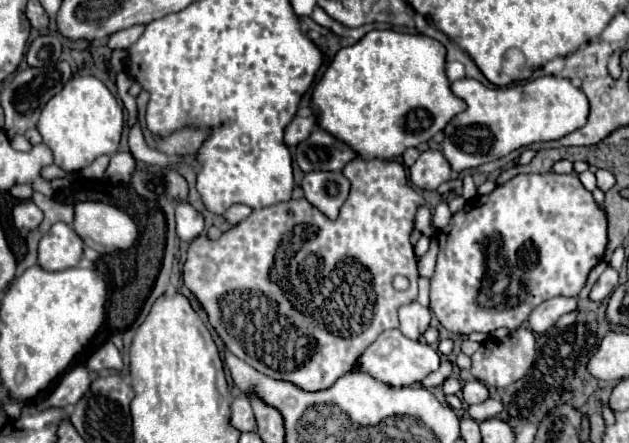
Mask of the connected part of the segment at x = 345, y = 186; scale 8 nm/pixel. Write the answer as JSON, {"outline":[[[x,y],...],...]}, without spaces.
{"outline":[[[311,171],[301,183],[305,199],[323,211],[329,219],[339,215],[349,195],[349,179],[341,171]]]}

